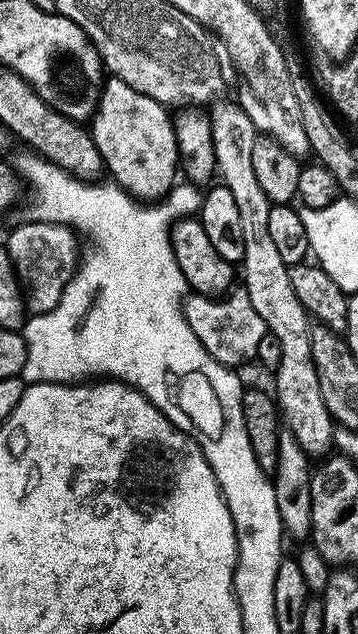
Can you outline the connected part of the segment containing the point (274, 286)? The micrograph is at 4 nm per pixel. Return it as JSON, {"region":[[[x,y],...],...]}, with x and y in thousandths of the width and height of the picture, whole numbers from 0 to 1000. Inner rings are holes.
{"region":[[[598,158],[581,174],[606,252],[603,271],[645,301],[645,308],[656,308],[656,320],[668,320],[668,339],[679,344],[679,453],[693,457],[701,478],[740,505],[749,524],[774,530],[785,543],[785,569],[768,584],[768,631],[799,669],[810,670],[804,675],[830,697],[849,705],[852,713],[866,718],[897,713],[905,716],[905,708],[930,696],[936,659],[902,636],[902,623],[891,617],[891,591],[880,585],[863,539],[866,495],[813,453],[810,420],[802,409],[779,402],[779,394],[757,377],[757,363],[746,358],[746,344],[757,341],[757,319],[735,295],[723,292],[712,262],[701,257],[701,237],[712,233],[712,219],[723,207],[701,194],[682,164],[662,161],[659,166],[651,159],[617,158]]]}

